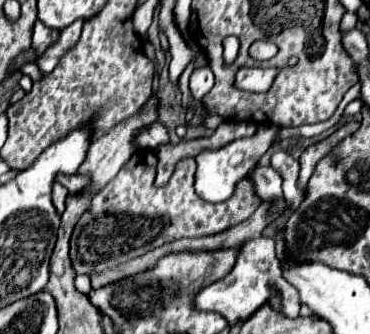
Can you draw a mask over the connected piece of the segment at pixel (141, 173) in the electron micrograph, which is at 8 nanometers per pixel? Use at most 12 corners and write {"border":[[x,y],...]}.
{"border":[[154,152],[92,200],[70,240],[76,274],[244,222],[248,178],[224,202],[194,192],[194,158],[154,186]]}

